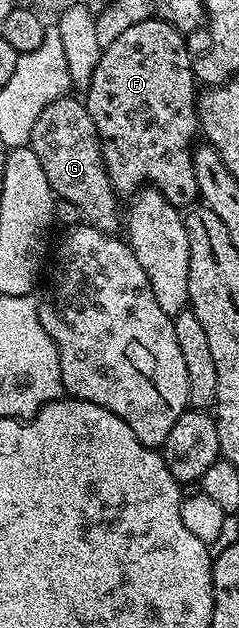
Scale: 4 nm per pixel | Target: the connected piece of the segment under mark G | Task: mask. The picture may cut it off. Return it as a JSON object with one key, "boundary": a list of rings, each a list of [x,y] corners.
{"boundary":[[[68,96],[49,104],[41,112],[41,116],[37,116],[37,124],[33,124],[33,136],[29,145],[33,152],[37,152],[41,168],[45,168],[45,180],[49,180],[56,199],[76,205],[86,225],[115,232],[121,226],[120,199],[103,166],[103,153],[93,116],[89,116],[86,105],[77,99],[79,98]]]}

